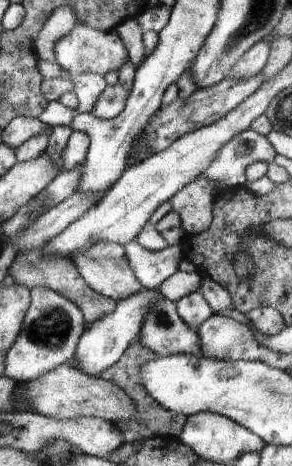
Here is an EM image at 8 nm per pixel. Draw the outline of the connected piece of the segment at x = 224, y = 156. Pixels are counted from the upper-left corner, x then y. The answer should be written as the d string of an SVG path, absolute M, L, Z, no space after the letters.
M248 128L222 147L218 159L206 173L201 173L200 177L219 181L224 185L224 189L244 188L246 182L244 169L252 163L271 164L274 157L275 151L270 147L266 137Z

